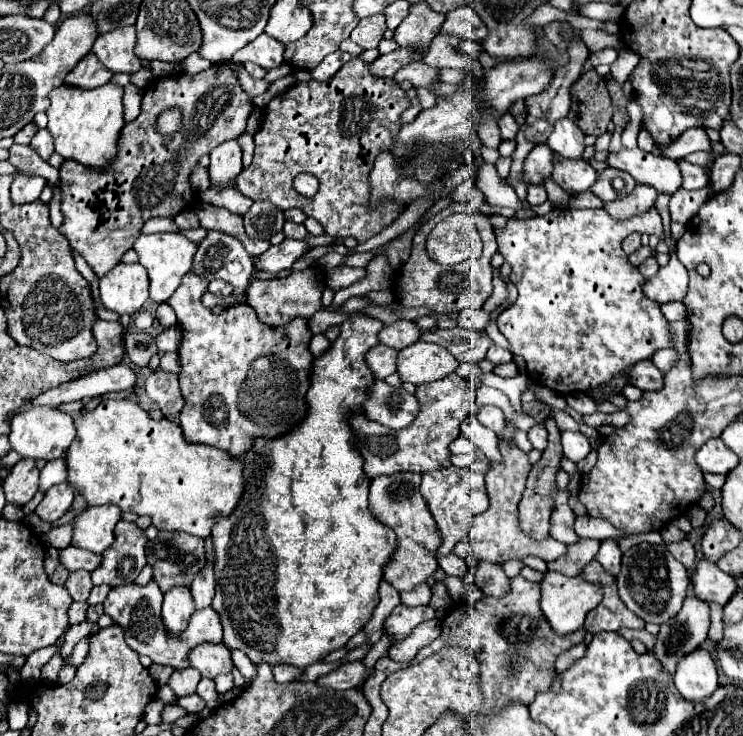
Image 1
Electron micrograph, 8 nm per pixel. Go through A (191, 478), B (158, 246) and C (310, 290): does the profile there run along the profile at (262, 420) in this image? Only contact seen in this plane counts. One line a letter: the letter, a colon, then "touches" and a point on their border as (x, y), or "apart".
A: touches (206, 443)
B: touches (178, 286)
C: touches (271, 325)

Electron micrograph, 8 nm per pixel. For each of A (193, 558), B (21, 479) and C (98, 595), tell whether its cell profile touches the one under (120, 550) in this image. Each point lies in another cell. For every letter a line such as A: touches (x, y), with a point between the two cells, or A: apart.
A: touches (145, 552)
B: apart
C: touches (103, 583)

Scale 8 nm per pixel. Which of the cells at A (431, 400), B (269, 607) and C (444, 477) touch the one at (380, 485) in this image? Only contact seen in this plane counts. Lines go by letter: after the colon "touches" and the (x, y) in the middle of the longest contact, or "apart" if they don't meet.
A: touches (396, 472)
B: touches (384, 525)
C: touches (431, 515)

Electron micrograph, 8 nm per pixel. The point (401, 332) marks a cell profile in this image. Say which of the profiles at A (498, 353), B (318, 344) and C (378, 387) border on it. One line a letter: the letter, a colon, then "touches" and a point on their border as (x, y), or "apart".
A: apart
B: apart
C: apart

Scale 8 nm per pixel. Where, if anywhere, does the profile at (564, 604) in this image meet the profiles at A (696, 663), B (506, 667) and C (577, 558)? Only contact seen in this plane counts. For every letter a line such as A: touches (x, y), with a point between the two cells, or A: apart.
A: apart
B: touches (548, 620)
C: touches (563, 573)

